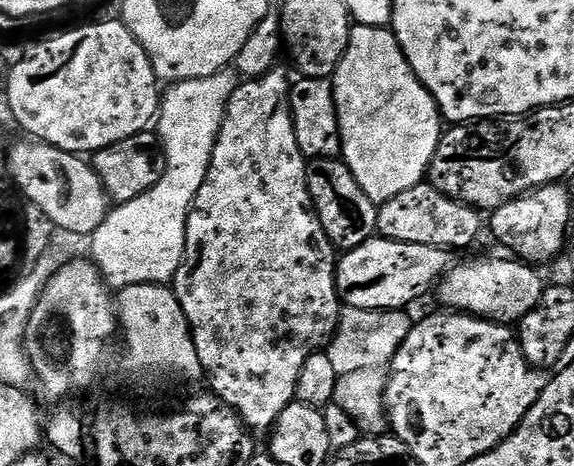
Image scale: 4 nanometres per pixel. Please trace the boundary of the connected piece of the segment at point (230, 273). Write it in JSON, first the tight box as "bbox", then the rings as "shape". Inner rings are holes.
{"bbox":[173,66,341,433],"shape":[[[275,66],[264,76],[255,79],[244,79],[236,87],[227,103],[227,113],[219,131],[217,142],[213,146],[213,158],[209,162],[209,170],[201,190],[197,190],[197,198],[193,198],[191,209],[187,215],[185,230],[185,254],[181,266],[173,281],[173,291],[181,302],[181,310],[191,327],[191,337],[197,346],[197,358],[201,362],[206,379],[211,379],[210,391],[225,401],[248,429],[266,433],[274,428],[281,410],[295,400],[297,378],[301,374],[301,366],[305,366],[305,358],[314,352],[326,349],[331,343],[335,328],[338,326],[341,301],[335,285],[335,266],[337,249],[325,234],[318,216],[311,207],[311,195],[307,185],[308,157],[303,155],[301,146],[297,146],[297,134],[293,126],[291,113],[292,77],[287,77]]]}

